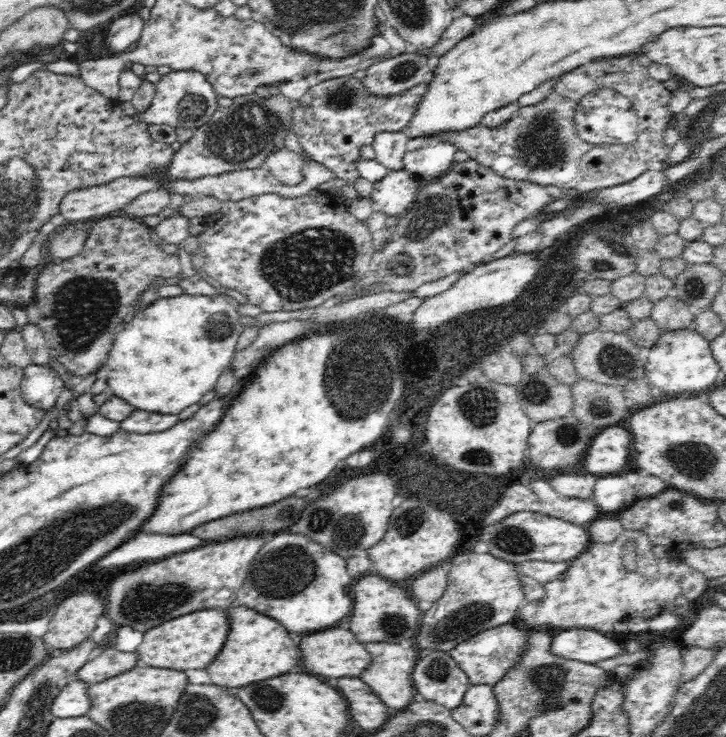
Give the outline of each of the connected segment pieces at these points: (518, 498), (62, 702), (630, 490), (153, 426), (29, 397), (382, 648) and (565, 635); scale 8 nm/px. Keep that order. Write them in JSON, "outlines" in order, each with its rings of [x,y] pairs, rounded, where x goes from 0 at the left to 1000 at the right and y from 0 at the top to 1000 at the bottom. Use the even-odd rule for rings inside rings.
{"outlines":[[[[723,654],[700,659],[689,676],[689,681],[669,697],[669,711],[680,711],[701,697],[719,693],[744,695],[745,684],[738,669]],[[725,657],[725,659],[722,659]]],[[[98,923],[74,947],[69,966],[76,974],[116,972],[124,961],[124,951],[120,946],[120,934],[123,931],[124,928],[120,925]]],[[[829,645],[817,659],[814,676],[832,695],[848,695],[865,689],[877,674],[875,664],[860,646]]],[[[183,556],[164,579],[176,588],[198,590],[212,586],[225,586],[247,571],[242,562],[209,562],[198,556]]],[[[47,491],[33,501],[29,531],[33,541],[45,552],[70,556],[90,525],[88,516],[77,502]]],[[[504,872],[501,874],[511,890],[511,900],[507,906],[499,910],[494,920],[501,924],[522,946],[528,955],[544,967],[555,963],[572,948],[573,935],[569,932],[566,912],[576,896],[573,891],[574,879],[567,872]]],[[[785,853],[764,856],[759,863],[760,890],[799,898],[826,898],[840,891],[848,891],[861,885],[858,874],[850,872],[840,863],[824,860],[813,853]]]]}

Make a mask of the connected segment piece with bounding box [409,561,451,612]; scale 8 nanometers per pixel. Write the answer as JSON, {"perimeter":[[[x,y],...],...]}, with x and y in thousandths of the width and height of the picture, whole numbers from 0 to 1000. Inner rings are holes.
{"perimeter":[[[609,761],[567,787],[563,807],[580,830],[588,829],[612,806],[620,769],[620,764]]]}

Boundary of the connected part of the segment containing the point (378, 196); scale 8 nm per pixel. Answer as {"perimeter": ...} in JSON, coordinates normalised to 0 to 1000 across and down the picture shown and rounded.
{"perimeter":[[[558,227],[534,229],[529,242],[514,247],[510,266],[518,274],[519,284],[534,293],[556,290],[572,275],[583,251],[581,244]]]}

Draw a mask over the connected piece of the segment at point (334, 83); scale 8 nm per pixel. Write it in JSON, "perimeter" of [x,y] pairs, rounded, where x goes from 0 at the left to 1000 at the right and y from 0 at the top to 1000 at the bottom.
{"perimeter":[[[460,106],[441,111],[404,141],[401,176],[409,185],[421,214],[438,218],[460,232],[463,242],[483,248],[494,240],[489,217],[496,213],[496,199],[512,195],[514,185],[521,178],[548,179],[561,172],[590,122],[591,111],[584,110],[556,126],[523,134],[510,132],[492,106]]]}

